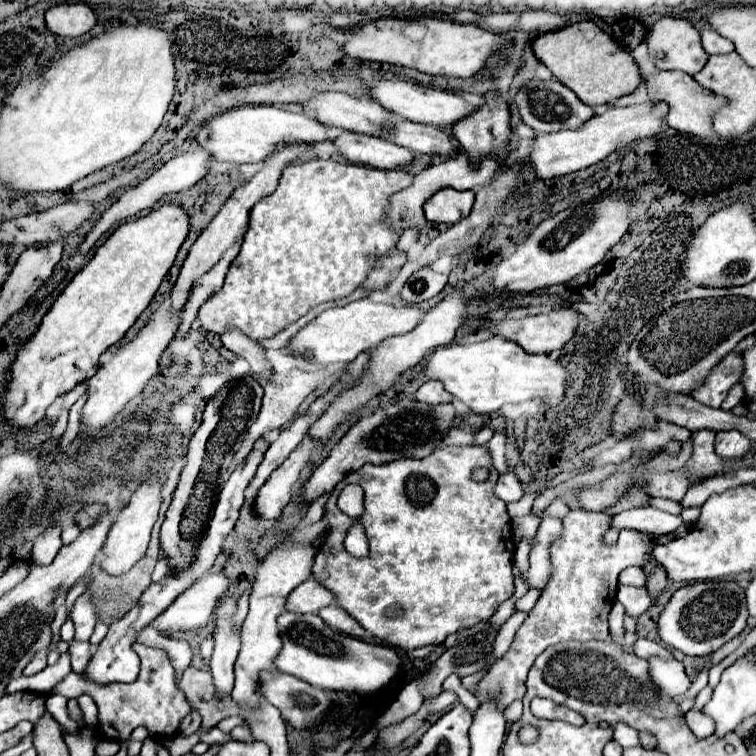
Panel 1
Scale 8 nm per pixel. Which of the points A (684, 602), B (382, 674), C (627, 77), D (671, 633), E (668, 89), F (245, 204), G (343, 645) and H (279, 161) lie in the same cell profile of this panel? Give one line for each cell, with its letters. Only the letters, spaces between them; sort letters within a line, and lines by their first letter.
A D
B G
C
E
F H

